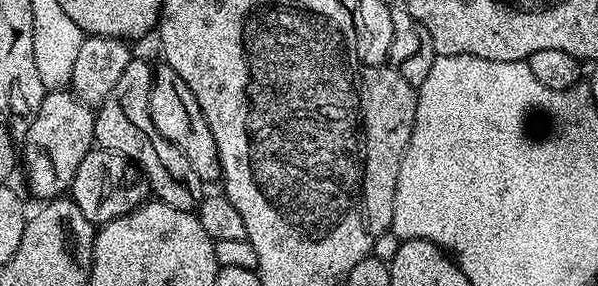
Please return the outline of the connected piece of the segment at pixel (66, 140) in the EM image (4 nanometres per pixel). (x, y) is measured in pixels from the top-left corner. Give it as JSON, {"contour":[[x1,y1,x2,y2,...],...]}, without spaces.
{"contour":[[69,89,47,90,44,101,24,140,26,146,26,183,38,201,65,196,80,167,80,161,95,146,95,112]]}

